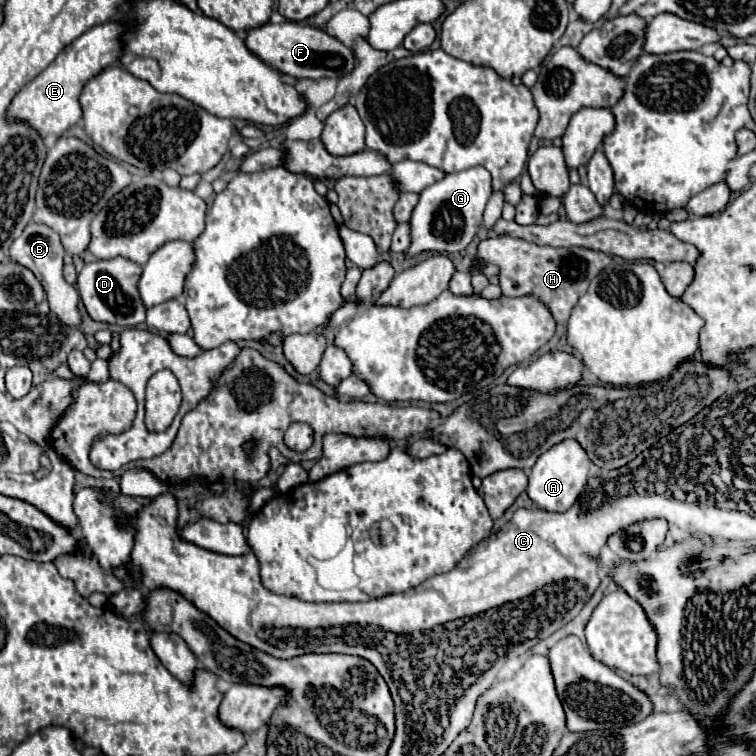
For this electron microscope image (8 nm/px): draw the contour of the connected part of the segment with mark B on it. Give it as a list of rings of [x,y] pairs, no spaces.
[[[30,222],[22,236],[16,238],[12,242],[12,248],[10,248],[10,258],[28,268],[36,278],[38,282],[42,284],[44,292],[46,292],[46,300],[50,304],[50,310],[70,328],[80,328],[82,326],[82,312],[80,312],[80,306],[78,306],[78,292],[72,284],[68,284],[64,278],[62,278],[62,258],[64,258],[64,248],[62,248],[62,242],[60,242],[60,236],[44,226],[44,224],[36,224],[36,222]]]

